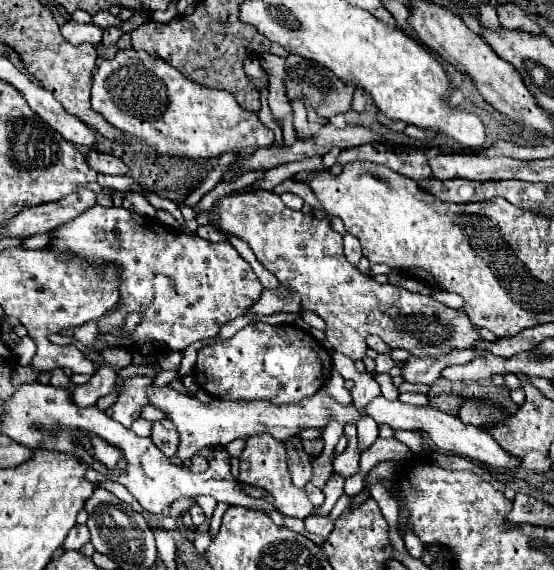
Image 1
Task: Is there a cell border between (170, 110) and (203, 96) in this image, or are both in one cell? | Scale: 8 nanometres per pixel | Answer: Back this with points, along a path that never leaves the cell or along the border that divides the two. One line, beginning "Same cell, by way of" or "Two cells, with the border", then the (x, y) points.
Same cell, by way of (185, 95)

